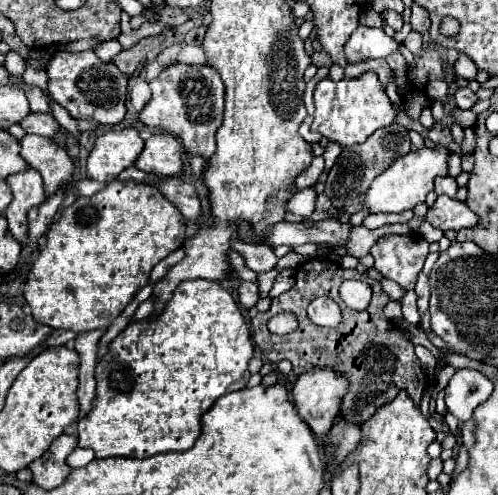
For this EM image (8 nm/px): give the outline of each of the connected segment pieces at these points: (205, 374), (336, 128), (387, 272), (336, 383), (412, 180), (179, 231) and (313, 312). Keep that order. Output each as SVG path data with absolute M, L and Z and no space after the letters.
M188 280L188 282L180 282L178 288L174 290L170 302L166 304L166 308L154 316L154 318L144 318L144 320L132 320L110 344L108 344L108 354L102 356L102 360L96 366L96 398L92 402L92 410L80 418L76 422L76 430L78 430L78 446L80 448L90 448L94 450L96 458L110 458L110 456L128 456L128 458L148 458L148 456L156 456L162 452L176 452L176 450L186 450L192 448L196 438L200 436L200 416L226 392L232 390L240 390L246 388L250 372L248 372L248 362L254 356L254 346L250 340L250 332L248 326L234 302L234 298L218 284L212 280Z
M366 72L358 78L342 78L340 82L332 82L328 78L320 80L314 90L314 104L316 112L312 130L326 136L330 142L338 142L344 148L352 144L362 144L378 128L390 126L394 122L394 116L398 114L398 110L384 94L374 72Z
M408 234L408 236L382 236L370 250L370 254L374 256L376 264L374 268L384 276L384 278L390 278L394 282L398 282L404 290L408 288L414 288L416 284L416 278L418 278L418 272L422 270L422 264L428 256L428 242L420 236L420 234Z
M314 370L298 376L292 386L292 402L298 414L314 430L324 446L324 438L330 432L338 406L346 394L346 378L334 370Z
M444 146L422 148L398 158L384 174L374 178L374 182L370 184L370 190L366 192L364 198L364 210L368 210L370 214L378 214L378 212L398 214L402 210L412 210L416 204L424 202L426 194L434 188L434 178L438 174L446 176L446 158L448 158L448 148Z
M112 180L90 198L78 198L60 212L60 218L46 234L46 246L28 272L24 298L32 316L50 328L72 332L108 330L112 320L124 310L134 294L148 282L150 270L162 258L178 250L186 236L186 220L180 210L158 192L152 184Z
M316 298L314 302L308 304L310 310L310 320L318 326L328 326L334 328L340 324L340 308L332 298Z

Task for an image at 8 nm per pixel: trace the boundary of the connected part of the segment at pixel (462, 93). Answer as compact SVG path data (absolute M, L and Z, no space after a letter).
M458 88L456 94L454 94L454 100L456 100L458 108L462 108L462 110L470 110L472 104L474 104L478 98L476 98L476 94L474 94L470 88Z

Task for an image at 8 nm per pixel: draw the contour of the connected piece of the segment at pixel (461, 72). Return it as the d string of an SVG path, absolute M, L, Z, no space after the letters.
M460 54L458 56L458 60L456 60L456 64L454 64L454 70L456 70L456 74L460 76L460 78L466 78L466 80L474 80L474 76L476 76L476 66L474 66L474 62L470 62L470 58L466 58L464 54Z

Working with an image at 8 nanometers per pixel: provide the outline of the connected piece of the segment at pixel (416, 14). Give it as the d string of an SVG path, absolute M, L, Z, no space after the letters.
M416 2L411 6L410 24L412 24L412 30L420 32L420 34L426 34L428 28L430 28L428 12L422 6L418 6Z

